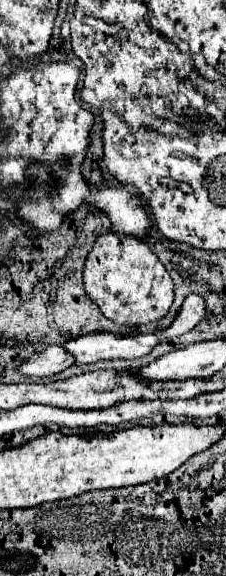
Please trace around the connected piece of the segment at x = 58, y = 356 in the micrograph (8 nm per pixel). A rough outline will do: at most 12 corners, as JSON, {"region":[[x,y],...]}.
{"region":[[51,345],[21,365],[21,373],[49,377],[73,365],[63,345]]}

